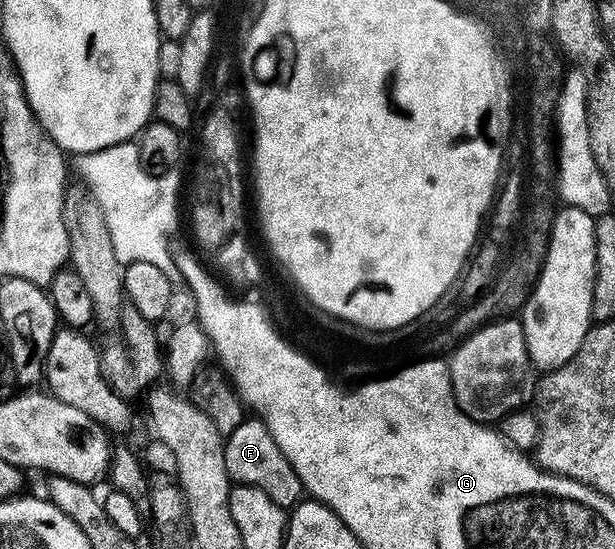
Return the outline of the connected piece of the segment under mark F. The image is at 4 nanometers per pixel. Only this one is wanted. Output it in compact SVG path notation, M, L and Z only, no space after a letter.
M247 418L234 432L225 437L225 461L227 474L234 485L255 486L271 498L279 507L292 510L303 499L301 478L287 460L279 442L275 440L268 425L260 418Z

